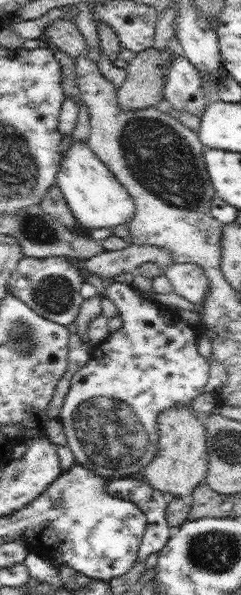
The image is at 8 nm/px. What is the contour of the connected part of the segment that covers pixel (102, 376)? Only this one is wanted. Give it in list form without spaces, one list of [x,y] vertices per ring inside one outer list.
[[[113,280],[107,281],[105,296],[120,311],[122,326],[110,332],[105,341],[92,346],[90,361],[72,376],[70,391],[60,410],[59,422],[65,428],[67,444],[74,459],[93,473],[111,481],[123,475],[141,472],[153,460],[159,440],[158,414],[171,407],[191,404],[202,395],[209,378],[209,365],[199,355],[200,335],[173,308],[145,299],[131,285]]]

